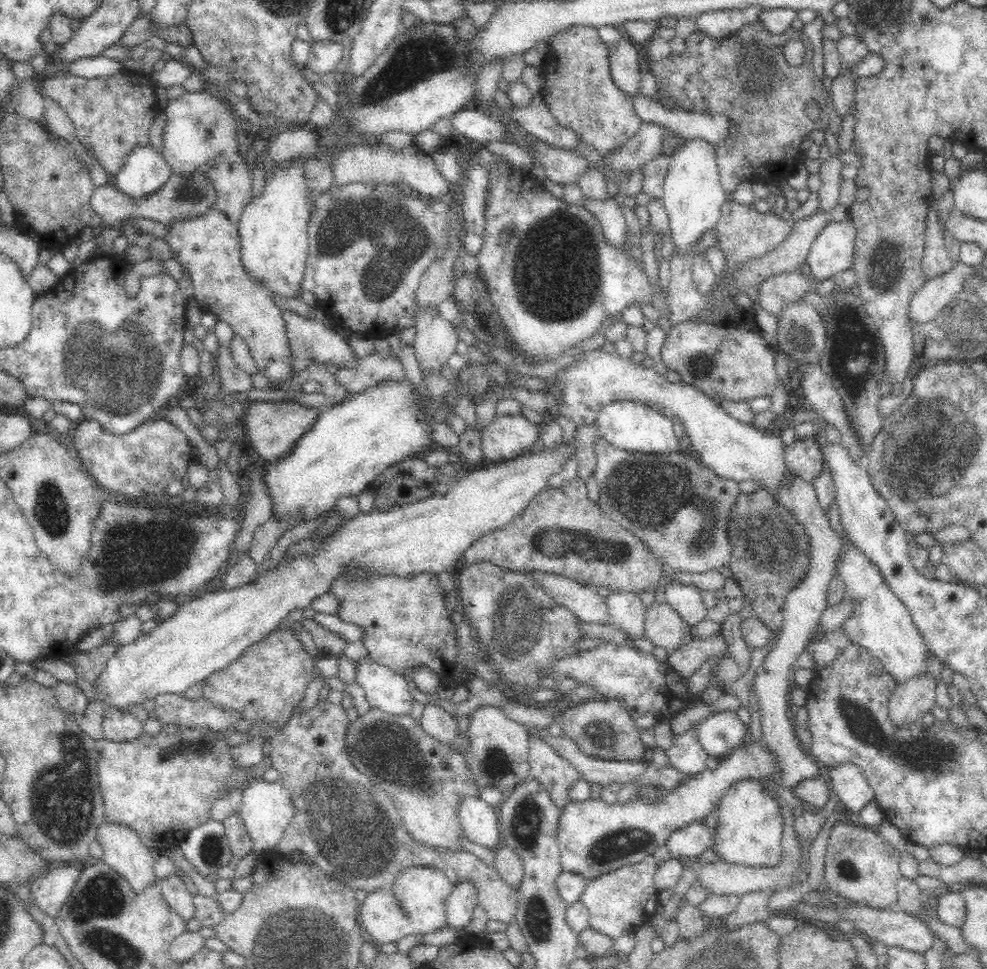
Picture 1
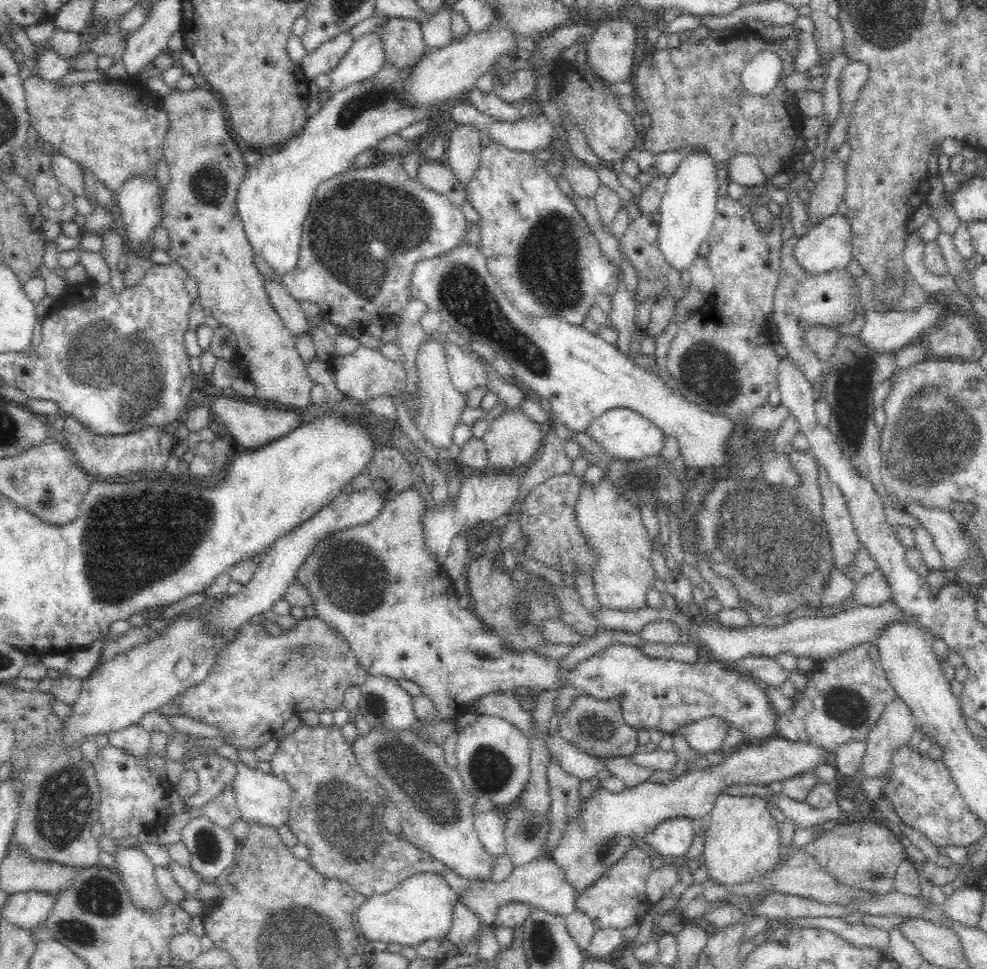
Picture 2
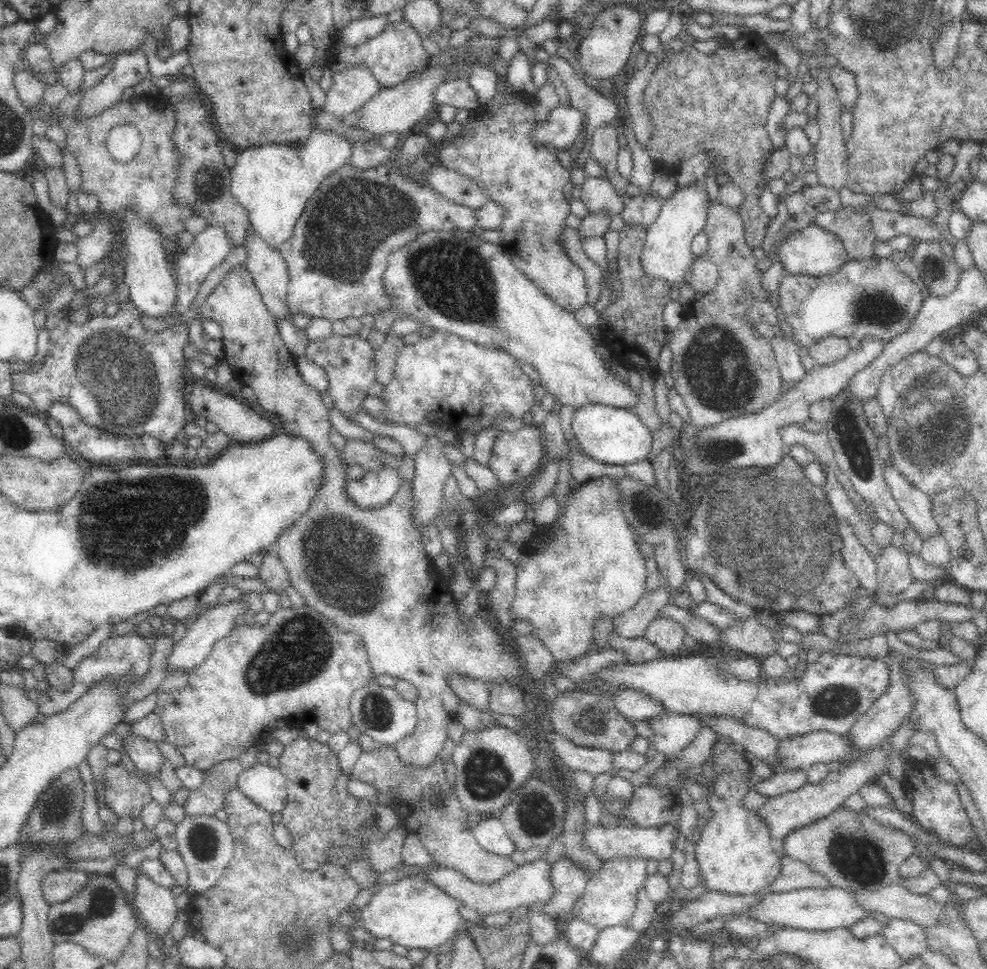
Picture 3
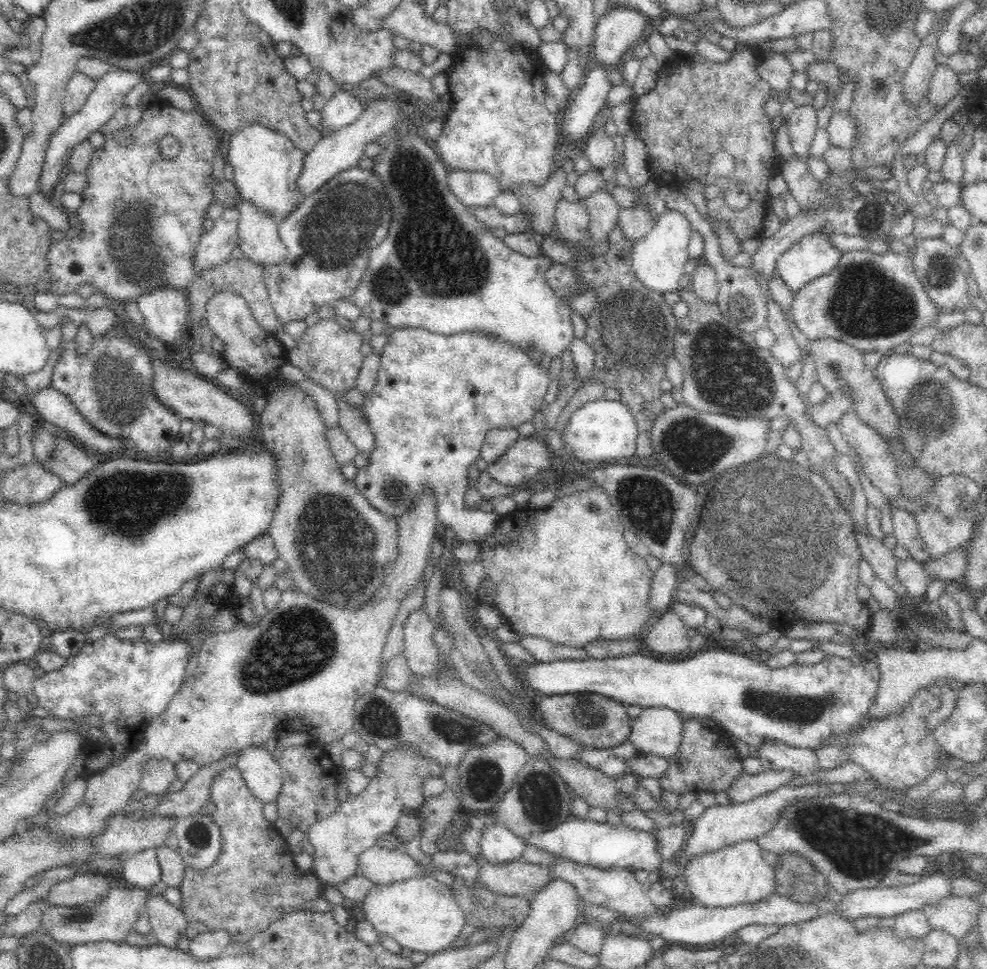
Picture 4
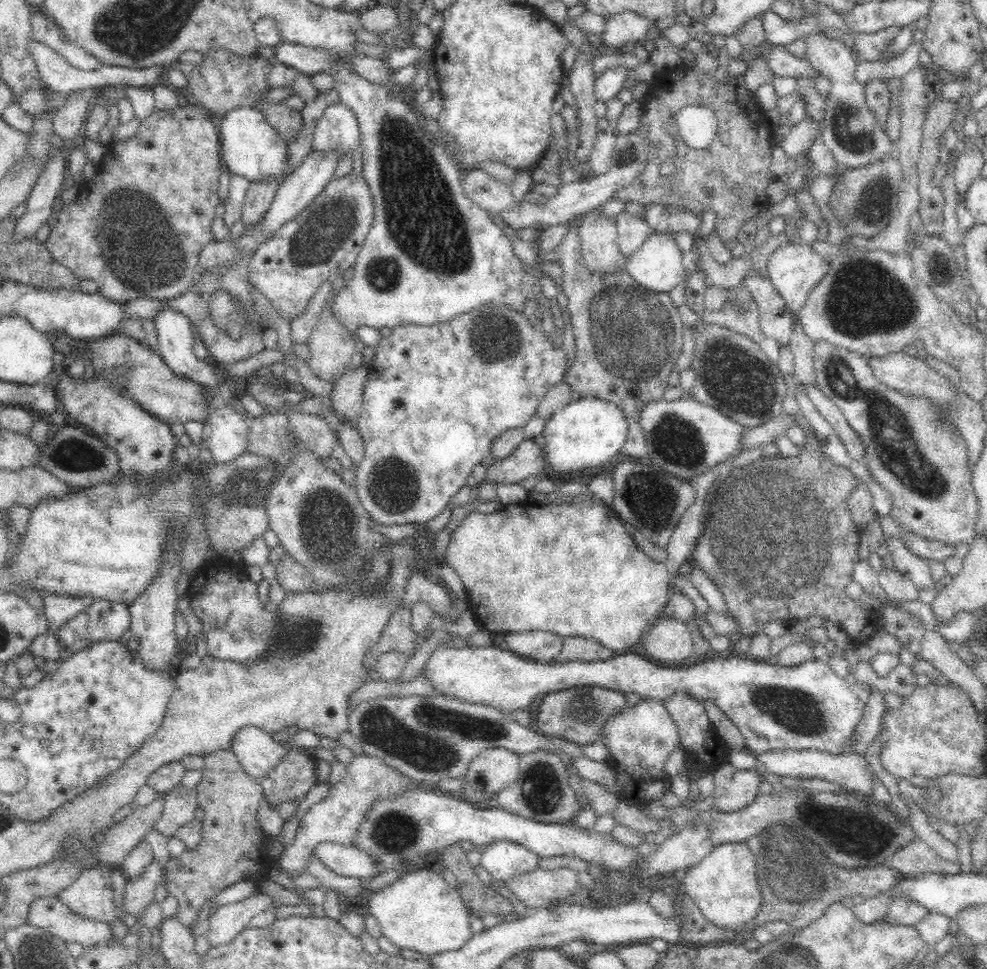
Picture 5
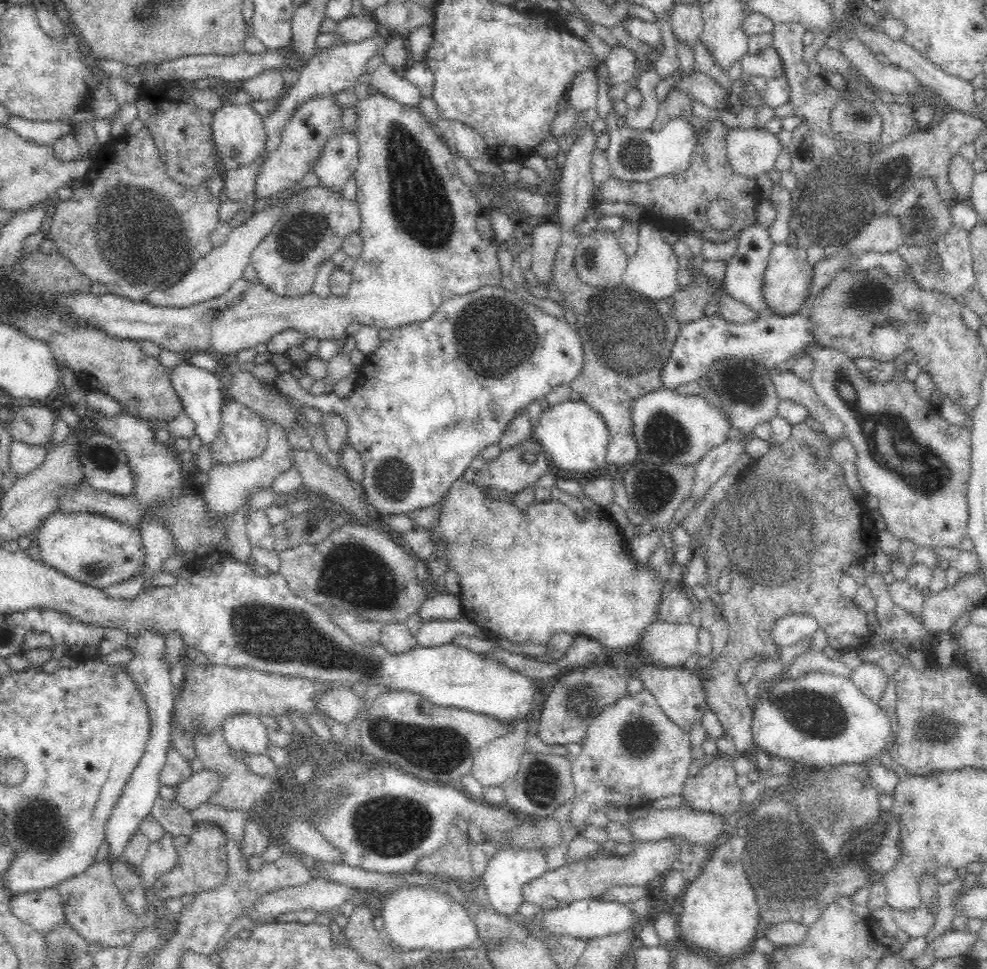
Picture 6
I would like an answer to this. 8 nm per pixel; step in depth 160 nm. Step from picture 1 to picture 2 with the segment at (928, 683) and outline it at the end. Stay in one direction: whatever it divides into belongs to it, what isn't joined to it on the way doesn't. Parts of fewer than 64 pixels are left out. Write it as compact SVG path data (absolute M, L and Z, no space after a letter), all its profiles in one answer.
M898 696L887 704L868 733L867 749L855 776L866 779L884 776L896 750L907 746L914 732L914 723L908 705Z

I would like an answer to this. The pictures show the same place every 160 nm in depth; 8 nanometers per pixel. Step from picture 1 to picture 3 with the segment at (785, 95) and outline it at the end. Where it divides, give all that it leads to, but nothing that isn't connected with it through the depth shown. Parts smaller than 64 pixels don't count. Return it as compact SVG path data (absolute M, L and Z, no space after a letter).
M753 31L742 34L735 41L727 42L712 55L698 52L693 46L685 46L681 52L665 50L662 52L662 62L652 72L641 100L641 106L647 110L652 124L650 138L644 145L644 150L654 161L656 174L675 177L679 173L680 164L688 158L696 154L712 156L711 166L715 176L729 176L731 182L741 186L744 202L735 210L743 222L745 241L753 249L762 246L770 224L770 218L761 208L759 200L767 183L762 179L764 156L774 150L764 126L776 97L776 64L777 58L765 47L763 36Z

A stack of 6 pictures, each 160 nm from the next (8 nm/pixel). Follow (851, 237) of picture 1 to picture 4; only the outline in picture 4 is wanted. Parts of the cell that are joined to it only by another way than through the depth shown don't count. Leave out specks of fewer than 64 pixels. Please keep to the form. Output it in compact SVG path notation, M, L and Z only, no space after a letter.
M808 234L778 257L775 273L794 295L812 280L830 274L841 257L824 234Z

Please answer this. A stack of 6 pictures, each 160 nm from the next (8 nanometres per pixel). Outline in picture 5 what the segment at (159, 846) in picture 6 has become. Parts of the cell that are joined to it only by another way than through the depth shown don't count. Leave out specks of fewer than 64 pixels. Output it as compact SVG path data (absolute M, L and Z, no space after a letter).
M153 857L152 862L145 868L140 877L127 879L122 911L131 918L138 916L142 910L150 908L154 900L155 891L165 877L163 864Z

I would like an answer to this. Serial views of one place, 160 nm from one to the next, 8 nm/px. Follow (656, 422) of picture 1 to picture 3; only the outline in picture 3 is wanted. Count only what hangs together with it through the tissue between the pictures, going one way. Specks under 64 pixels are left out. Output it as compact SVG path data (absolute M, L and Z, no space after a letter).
M603 403L582 406L575 410L572 432L586 456L603 464L628 468L646 460L652 450L651 432L636 414L624 407L605 406Z

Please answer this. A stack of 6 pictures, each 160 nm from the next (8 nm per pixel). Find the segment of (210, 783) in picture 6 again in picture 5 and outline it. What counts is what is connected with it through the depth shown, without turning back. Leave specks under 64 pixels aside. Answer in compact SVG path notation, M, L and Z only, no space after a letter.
M175 786L165 793L163 811L156 820L156 829L171 838L173 832L183 824L195 820L194 812L198 810L198 791L196 787Z

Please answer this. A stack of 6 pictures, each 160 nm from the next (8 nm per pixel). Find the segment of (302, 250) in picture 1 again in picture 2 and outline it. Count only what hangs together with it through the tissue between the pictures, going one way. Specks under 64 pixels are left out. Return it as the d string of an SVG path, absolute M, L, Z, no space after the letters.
M384 65L371 81L349 86L348 89L332 96L330 100L326 100L322 108L314 116L309 117L304 130L296 138L289 139L283 148L272 154L262 155L254 164L247 166L236 196L240 220L243 222L244 231L248 235L254 254L266 261L278 275L282 276L292 270L298 260L303 222L308 216L320 184L348 170L348 167L354 164L356 156L368 148L376 147L382 138L394 135L415 122L428 121L434 109L440 110L438 105L424 112L419 110L415 112L401 108L397 104L397 96L409 70L399 72L390 65Z

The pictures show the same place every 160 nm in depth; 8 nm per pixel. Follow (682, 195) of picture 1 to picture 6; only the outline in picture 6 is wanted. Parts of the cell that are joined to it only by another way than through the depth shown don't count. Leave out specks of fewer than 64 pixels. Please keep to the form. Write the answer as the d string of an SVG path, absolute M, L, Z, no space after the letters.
M644 222L637 227L639 247L636 254L629 258L621 284L648 301L658 302L671 298L679 290L677 276L680 269L678 257L673 253L672 241L666 240L653 225Z

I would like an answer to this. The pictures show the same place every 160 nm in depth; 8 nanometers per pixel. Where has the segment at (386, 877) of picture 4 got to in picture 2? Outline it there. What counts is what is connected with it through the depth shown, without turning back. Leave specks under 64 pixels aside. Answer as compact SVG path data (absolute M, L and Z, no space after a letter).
M538 858L524 866L514 867L512 874L500 882L490 881L480 884L473 882L457 896L458 901L463 903L478 917L480 923L486 926L494 924L497 920L497 913L502 908L517 903L529 905L532 909L540 909L550 915L566 918L574 912L577 897L572 887L564 881L564 873L552 858Z

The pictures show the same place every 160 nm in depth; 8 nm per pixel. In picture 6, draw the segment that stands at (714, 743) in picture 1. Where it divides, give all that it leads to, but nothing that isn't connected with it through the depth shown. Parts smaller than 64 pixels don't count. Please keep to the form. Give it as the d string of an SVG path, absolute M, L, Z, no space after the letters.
M642 689L636 694L626 693L620 700L607 706L588 725L582 740L580 754L571 758L571 777L575 786L573 804L568 814L568 824L579 835L591 821L604 821L606 810L623 808L633 811L649 808L653 800L668 796L679 796L685 780L690 775L692 742L690 732L673 723L659 707L655 695Z

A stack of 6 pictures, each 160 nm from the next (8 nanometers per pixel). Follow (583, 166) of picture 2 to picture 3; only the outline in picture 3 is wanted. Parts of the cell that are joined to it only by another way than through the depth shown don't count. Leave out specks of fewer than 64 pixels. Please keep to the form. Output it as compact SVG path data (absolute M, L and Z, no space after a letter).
M587 177L580 186L582 195L580 200L586 205L589 214L620 214L625 202L620 198L618 190L610 181L600 177Z

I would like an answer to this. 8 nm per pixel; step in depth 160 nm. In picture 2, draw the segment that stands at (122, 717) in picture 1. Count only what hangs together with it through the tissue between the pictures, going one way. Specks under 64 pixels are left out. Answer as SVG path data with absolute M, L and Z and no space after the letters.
M140 723L108 734L108 740L114 748L120 748L134 758L144 758L150 754L150 733L145 731Z

